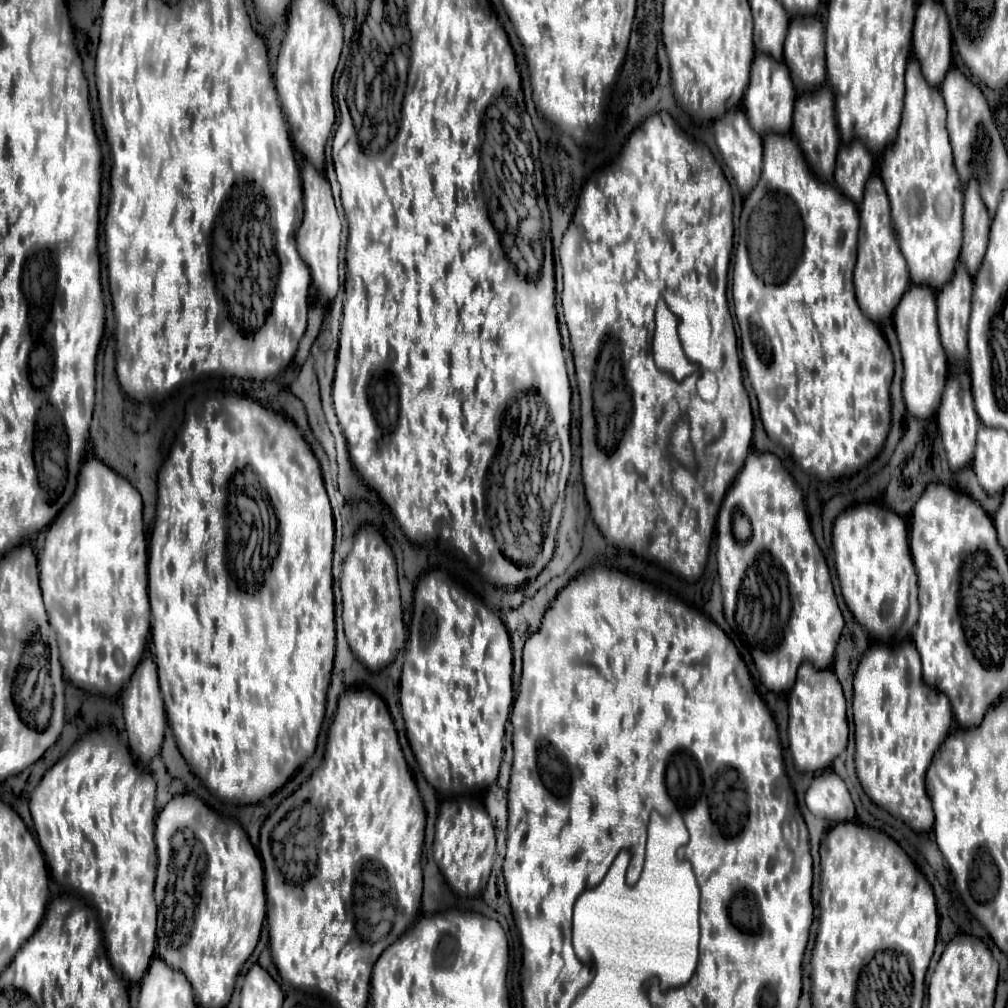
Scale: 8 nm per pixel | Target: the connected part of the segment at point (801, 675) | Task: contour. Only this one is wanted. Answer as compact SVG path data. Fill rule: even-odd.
M805 665L805 671L797 671L797 683L789 695L789 747L793 755L795 769L799 773L821 773L831 767L833 759L839 757L847 747L847 715L845 715L845 697L843 689L831 669L813 671L813 667Z

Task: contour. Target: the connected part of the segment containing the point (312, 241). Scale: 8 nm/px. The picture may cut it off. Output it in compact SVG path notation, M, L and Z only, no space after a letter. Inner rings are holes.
M303 163L303 199L305 199L305 217L297 231L297 253L309 265L313 285L319 295L329 303L335 299L339 291L339 247L341 247L341 221L335 209L335 201L331 195L331 187L325 175L317 175L313 167Z

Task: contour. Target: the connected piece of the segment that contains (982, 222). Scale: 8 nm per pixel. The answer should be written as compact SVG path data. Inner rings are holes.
M971 179L965 187L965 211L963 211L963 247L959 261L967 267L969 275L975 277L981 261L987 251L987 237L989 237L991 219L981 203L977 191L977 179Z

